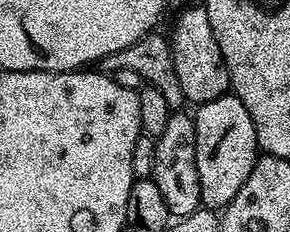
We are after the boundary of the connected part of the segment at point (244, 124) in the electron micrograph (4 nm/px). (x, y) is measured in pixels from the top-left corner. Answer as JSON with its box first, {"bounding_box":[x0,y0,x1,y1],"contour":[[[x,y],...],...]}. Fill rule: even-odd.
{"bounding_box":[193,93,261,213],"contour":[[[234,93],[217,97],[217,101],[198,104],[193,118],[197,137],[197,177],[201,181],[199,201],[206,210],[219,213],[229,205],[229,201],[233,201],[233,197],[237,197],[237,193],[241,193],[241,185],[249,181],[249,173],[253,173],[253,165],[261,154],[261,148],[249,109],[241,105]]]}

